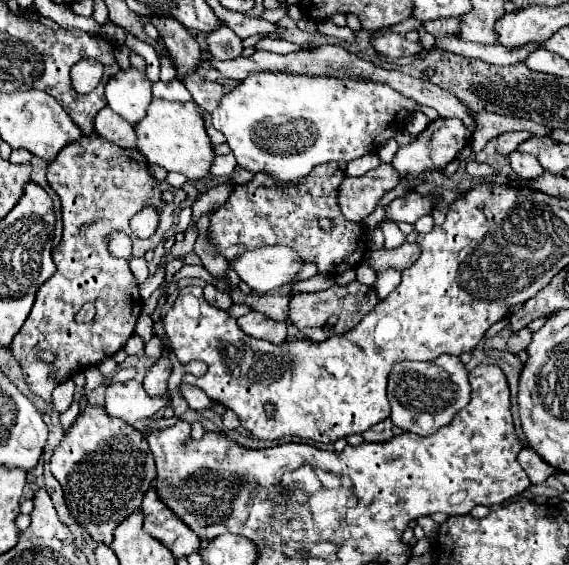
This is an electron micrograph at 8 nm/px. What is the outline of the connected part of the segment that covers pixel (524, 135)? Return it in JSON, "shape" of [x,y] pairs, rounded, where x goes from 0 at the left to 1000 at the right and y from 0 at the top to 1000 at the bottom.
{"shape":[[[888,234],[877,241],[877,251],[873,251],[873,265],[880,273],[898,273],[919,248],[933,244],[930,234]]]}

